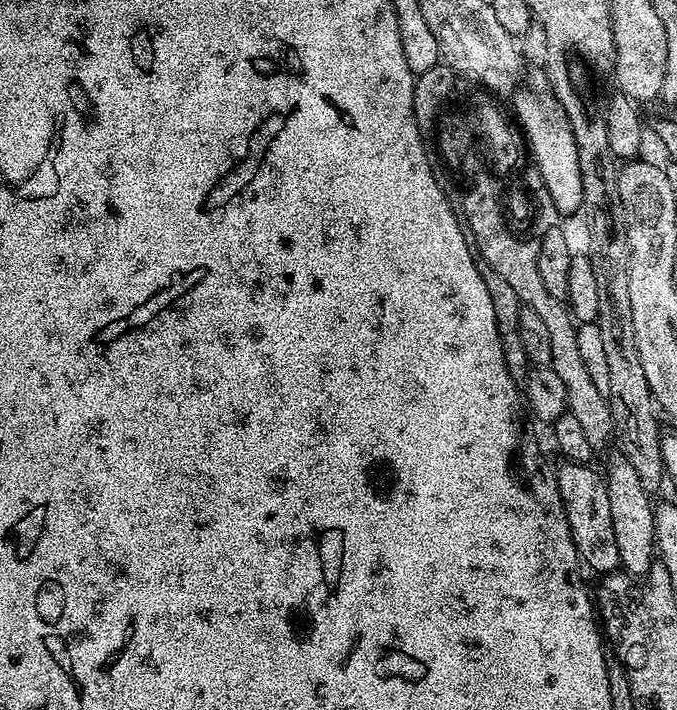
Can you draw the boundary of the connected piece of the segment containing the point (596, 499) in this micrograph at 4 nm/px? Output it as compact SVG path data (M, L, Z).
M561 463L560 469L555 469L554 475L558 494L564 503L564 513L568 519L568 525L572 531L572 541L576 547L576 553L580 555L580 563L585 569L593 568L596 572L612 572L620 568L620 555L618 554L618 542L614 539L614 522L610 518L610 494L603 475L600 476L588 464Z

